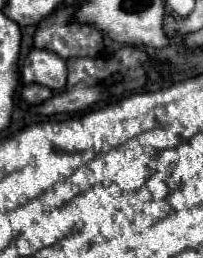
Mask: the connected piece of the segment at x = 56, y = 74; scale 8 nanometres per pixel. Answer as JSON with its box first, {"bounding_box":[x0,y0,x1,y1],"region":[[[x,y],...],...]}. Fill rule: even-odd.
{"bounding_box":[22,50,66,92],"region":[[[30,50],[22,64],[22,82],[24,84],[42,84],[58,92],[66,86],[66,64],[58,54],[50,50]]]}

